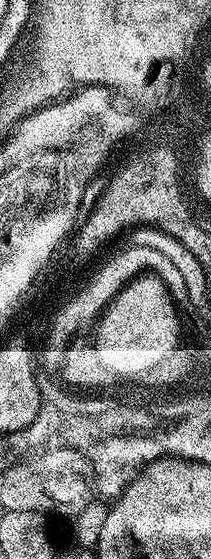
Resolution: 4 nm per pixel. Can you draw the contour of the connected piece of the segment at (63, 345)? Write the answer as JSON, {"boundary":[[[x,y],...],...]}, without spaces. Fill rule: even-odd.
{"boundary":[[[124,245],[125,248],[120,254],[115,254],[79,291],[72,293],[67,301],[63,303],[61,312],[58,313],[56,320],[52,322],[49,336],[44,340],[44,348],[41,351],[41,366],[47,370],[64,369],[65,363],[69,358],[69,351],[72,349],[75,334],[79,334],[88,329],[91,321],[95,320],[98,313],[106,310],[111,301],[123,291],[123,288],[134,282],[144,272],[150,272],[154,277],[162,280],[167,286],[167,292],[176,303],[183,304],[187,302],[184,277],[176,265],[163,256],[155,246],[135,247],[133,245]]]}

